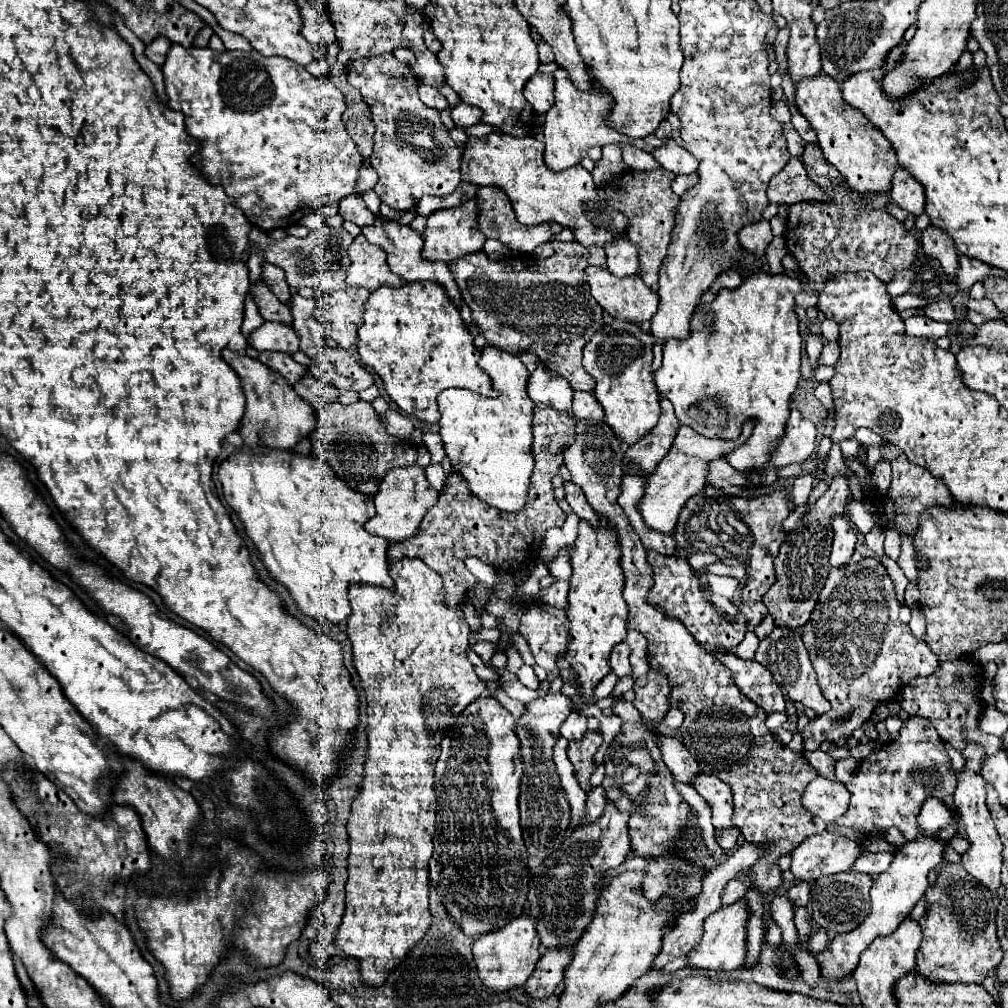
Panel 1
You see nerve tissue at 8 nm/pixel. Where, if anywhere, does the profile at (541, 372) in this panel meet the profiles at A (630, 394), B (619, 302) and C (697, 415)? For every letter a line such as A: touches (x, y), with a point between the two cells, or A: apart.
A: apart
B: apart
C: apart

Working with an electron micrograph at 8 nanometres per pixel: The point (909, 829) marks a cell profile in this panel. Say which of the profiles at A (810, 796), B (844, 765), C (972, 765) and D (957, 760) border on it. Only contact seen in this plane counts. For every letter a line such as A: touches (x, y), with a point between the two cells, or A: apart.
A: touches (849, 802)
B: touches (855, 773)
C: touches (953, 794)
D: touches (949, 758)

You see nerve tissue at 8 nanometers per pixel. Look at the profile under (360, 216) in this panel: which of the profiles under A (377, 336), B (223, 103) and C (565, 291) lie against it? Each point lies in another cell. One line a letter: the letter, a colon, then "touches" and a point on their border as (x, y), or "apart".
A: apart
B: touches (345, 196)
C: apart

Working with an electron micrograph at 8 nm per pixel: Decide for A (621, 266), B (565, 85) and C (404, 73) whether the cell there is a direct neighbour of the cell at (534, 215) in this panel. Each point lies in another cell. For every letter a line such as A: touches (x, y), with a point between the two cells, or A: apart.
A: touches (610, 243)
B: touches (545, 162)
C: touches (460, 165)

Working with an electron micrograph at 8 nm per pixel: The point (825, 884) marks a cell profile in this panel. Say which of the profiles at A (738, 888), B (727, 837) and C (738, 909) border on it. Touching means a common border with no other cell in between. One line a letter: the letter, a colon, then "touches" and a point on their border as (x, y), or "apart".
A: apart
B: apart
C: apart

